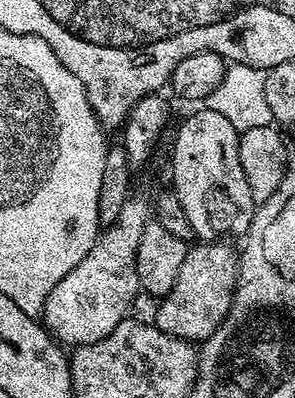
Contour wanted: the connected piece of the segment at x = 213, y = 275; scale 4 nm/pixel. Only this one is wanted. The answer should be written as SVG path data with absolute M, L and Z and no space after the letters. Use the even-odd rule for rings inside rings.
M203 240L195 245L188 249L173 289L164 298L158 299L159 307L153 325L169 336L177 336L192 344L202 344L209 336L213 336L213 332L217 332L231 307L237 258L233 250L231 254L227 244L219 240Z

